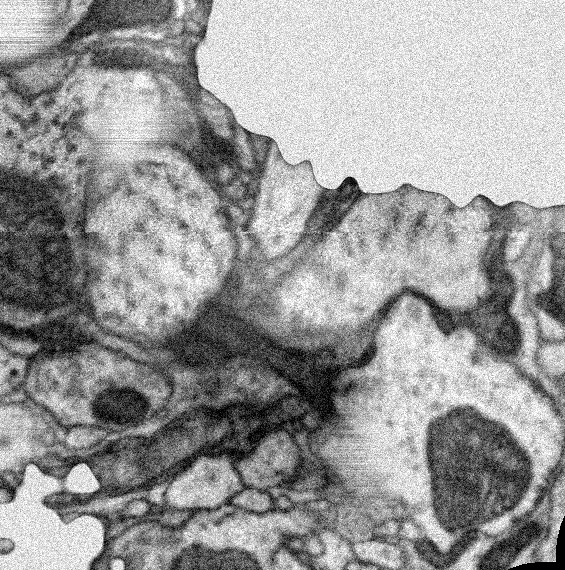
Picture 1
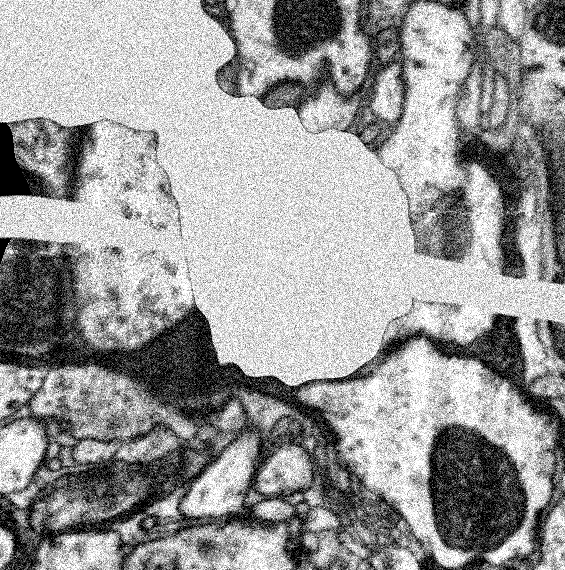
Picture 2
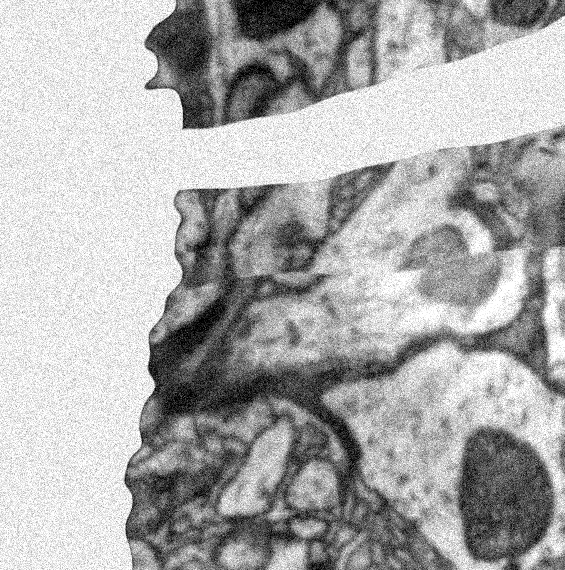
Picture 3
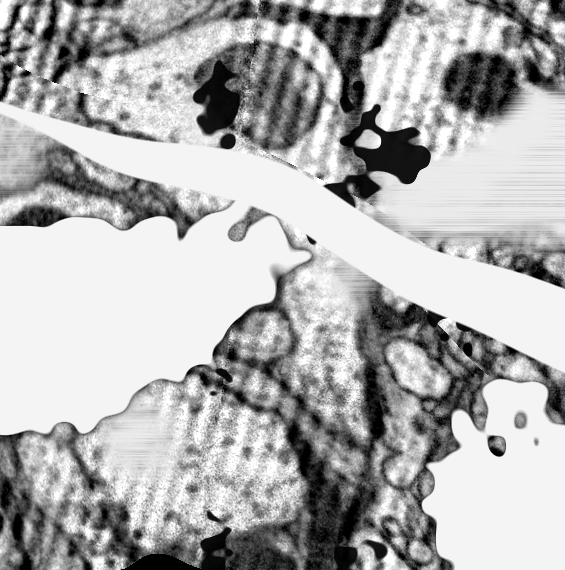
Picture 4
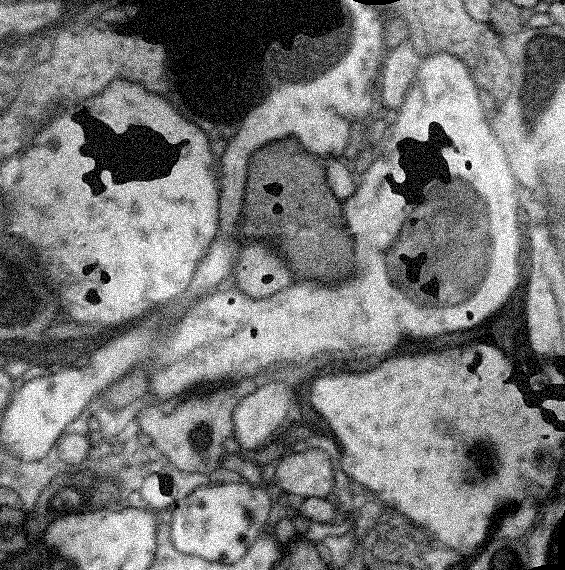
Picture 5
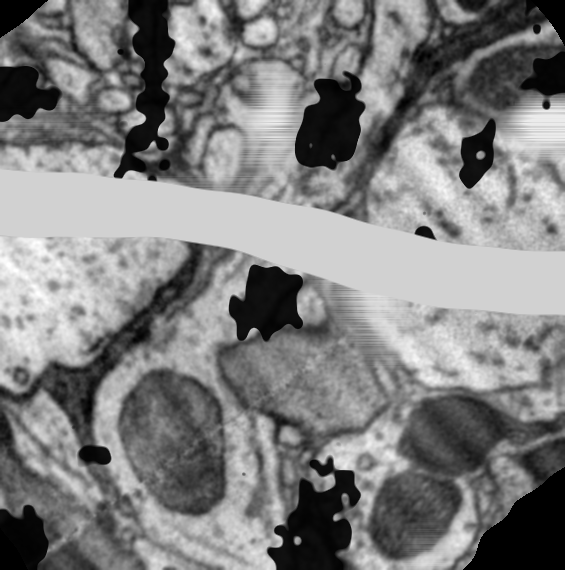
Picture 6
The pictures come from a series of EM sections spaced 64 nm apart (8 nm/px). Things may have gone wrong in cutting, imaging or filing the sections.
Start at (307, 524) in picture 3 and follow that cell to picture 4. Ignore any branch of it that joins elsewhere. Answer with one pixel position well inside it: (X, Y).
(503, 256)

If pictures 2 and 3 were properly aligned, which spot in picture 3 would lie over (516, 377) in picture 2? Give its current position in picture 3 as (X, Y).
(539, 367)

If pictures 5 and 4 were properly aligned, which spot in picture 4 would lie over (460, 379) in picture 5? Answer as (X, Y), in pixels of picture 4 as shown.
(395, 92)

